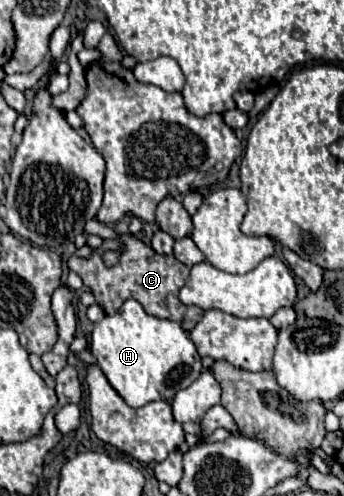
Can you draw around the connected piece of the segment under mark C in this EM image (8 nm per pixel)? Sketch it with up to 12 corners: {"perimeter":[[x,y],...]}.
{"perimeter":[[122,234],[118,264],[104,252],[72,256],[106,314],[134,298],[148,314],[190,332],[204,314],[178,298],[190,270],[174,256]]}

